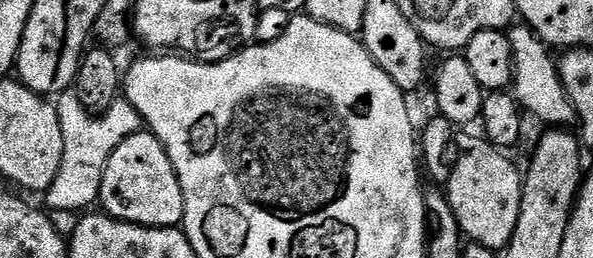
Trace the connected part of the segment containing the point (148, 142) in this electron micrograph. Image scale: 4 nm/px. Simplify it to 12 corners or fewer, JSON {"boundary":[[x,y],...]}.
{"boundary":[[150,131],[109,157],[102,212],[130,225],[173,229],[185,199]]}

